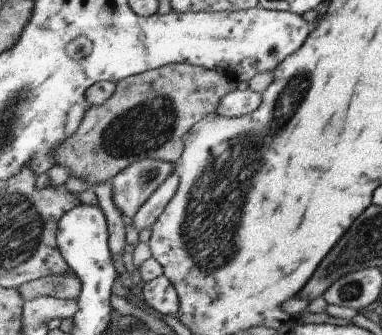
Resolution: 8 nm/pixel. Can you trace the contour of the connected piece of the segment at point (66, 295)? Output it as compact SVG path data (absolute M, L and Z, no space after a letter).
M72 272L32 279L22 283L16 290L24 301L36 297L54 297L58 300L77 299L81 291L81 282Z

